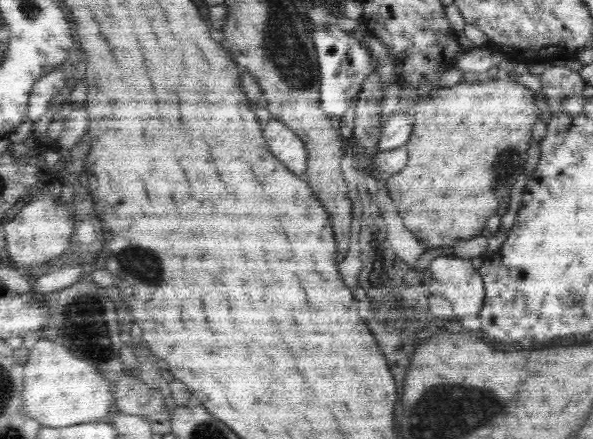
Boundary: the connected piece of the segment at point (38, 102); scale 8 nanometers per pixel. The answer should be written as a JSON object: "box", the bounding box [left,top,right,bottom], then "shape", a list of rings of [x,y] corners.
{"box":[27,68,64,122],"shape":[[[56,68],[50,70],[46,75],[43,75],[33,83],[29,95],[27,119],[35,122],[48,111],[50,100],[64,85],[64,80],[64,71],[61,68]]]}

